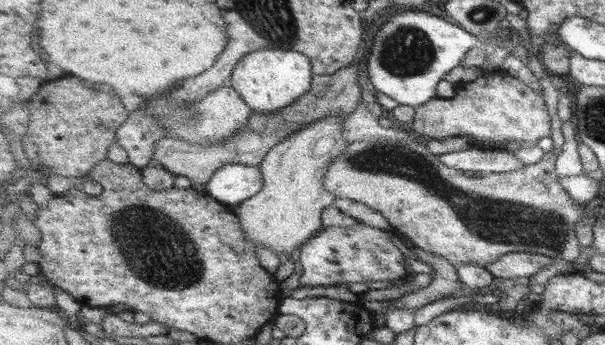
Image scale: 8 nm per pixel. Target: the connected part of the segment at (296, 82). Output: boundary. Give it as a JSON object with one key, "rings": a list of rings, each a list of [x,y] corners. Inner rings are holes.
{"rings":[[[260,49],[246,55],[238,63],[231,84],[255,113],[271,113],[295,104],[312,88],[311,60],[298,51],[284,49]]]}

